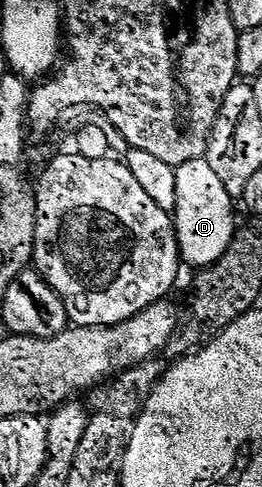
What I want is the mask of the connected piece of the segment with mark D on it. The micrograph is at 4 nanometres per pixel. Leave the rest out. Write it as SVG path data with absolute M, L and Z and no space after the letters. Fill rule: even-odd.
M204 157L189 159L186 163L177 163L175 167L175 189L177 190L177 208L175 226L177 245L181 249L181 258L193 269L201 269L220 257L229 238L235 230L233 219L233 199L228 187L219 181L215 169Z

